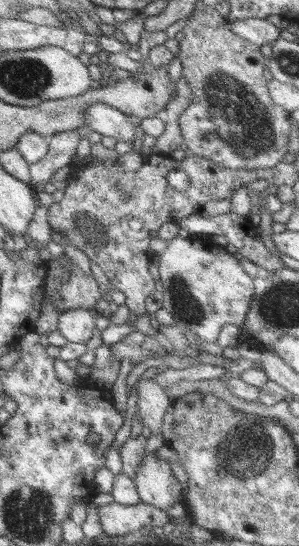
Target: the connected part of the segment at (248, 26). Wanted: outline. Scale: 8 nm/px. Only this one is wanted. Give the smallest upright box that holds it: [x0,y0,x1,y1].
[230,17,280,47]

